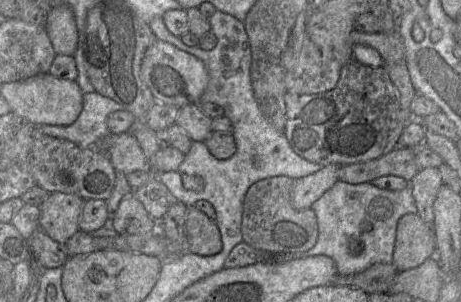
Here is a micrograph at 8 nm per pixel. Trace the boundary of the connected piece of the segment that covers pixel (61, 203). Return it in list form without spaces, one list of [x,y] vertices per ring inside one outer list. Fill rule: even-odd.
[[[62,192],[48,194],[40,205],[40,229],[64,245],[78,230],[84,200]]]

